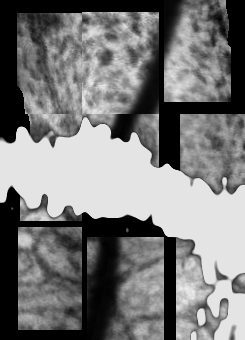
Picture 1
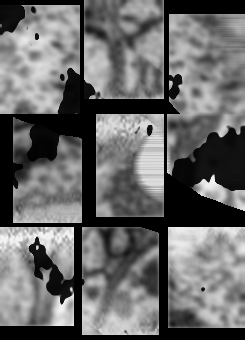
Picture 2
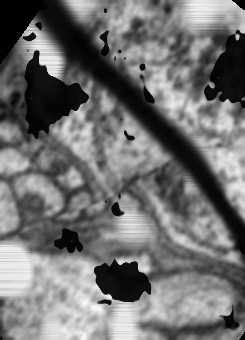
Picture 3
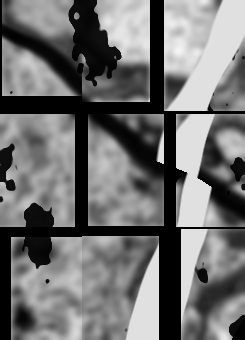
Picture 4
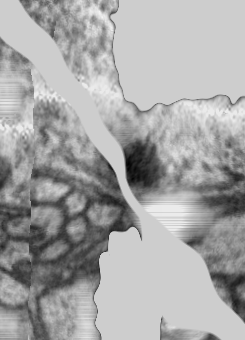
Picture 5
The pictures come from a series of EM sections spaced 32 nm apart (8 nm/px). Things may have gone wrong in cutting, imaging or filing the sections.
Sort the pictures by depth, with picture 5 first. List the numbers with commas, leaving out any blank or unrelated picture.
5, 4, 3, 1, 2

